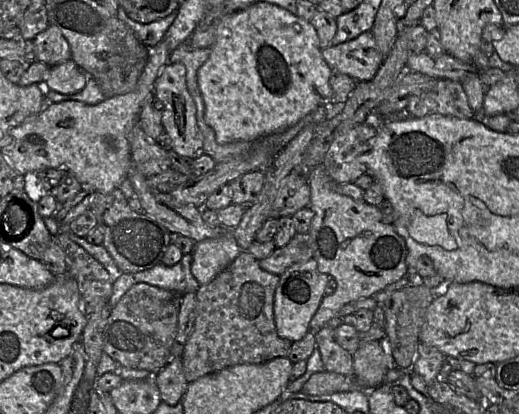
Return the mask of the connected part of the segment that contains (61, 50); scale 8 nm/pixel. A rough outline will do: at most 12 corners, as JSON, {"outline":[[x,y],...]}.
{"outline":[[57,26],[35,36],[33,60],[50,67],[71,60],[70,46]]}

